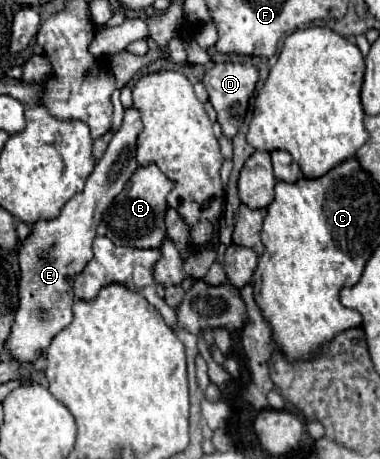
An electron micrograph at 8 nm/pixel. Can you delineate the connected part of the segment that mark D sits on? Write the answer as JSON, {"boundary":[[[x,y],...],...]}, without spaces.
{"boundary":[[[225,61],[225,63],[215,63],[215,67],[211,71],[205,73],[203,77],[203,85],[207,89],[207,93],[211,95],[211,105],[215,107],[217,111],[217,121],[223,129],[223,135],[227,139],[233,139],[243,123],[243,117],[245,117],[245,111],[247,111],[247,105],[249,105],[249,97],[255,89],[255,83],[259,79],[259,73],[255,67],[251,65],[241,65],[241,63],[231,63],[231,61]]]}

